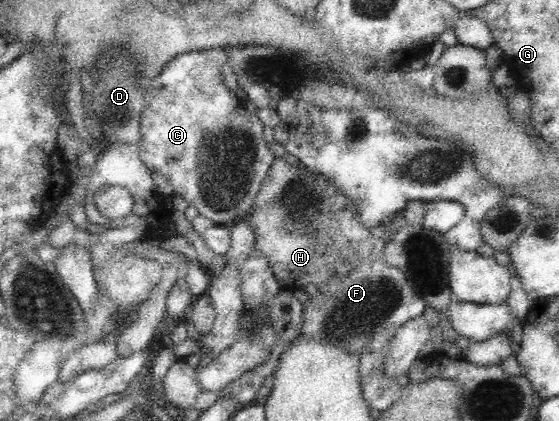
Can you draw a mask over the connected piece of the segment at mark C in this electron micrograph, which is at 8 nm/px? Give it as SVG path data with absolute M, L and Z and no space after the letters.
M212 48L207 50L191 51L183 53L173 60L170 60L166 64L166 67L159 73L159 76L153 77L150 87L143 88L143 97L145 97L145 108L143 108L143 114L141 114L141 126L139 128L141 139L138 144L139 155L141 155L141 160L143 164L147 165L147 168L151 172L161 173L161 175L167 177L167 182L169 186L174 188L174 192L183 196L183 198L189 202L189 204L197 207L198 214L201 217L209 218L211 222L215 225L232 225L235 222L241 220L240 218L245 218L247 214L250 214L254 210L254 204L257 194L261 188L262 182L267 176L271 164L273 164L274 158L276 156L272 145L267 144L264 139L263 127L264 124L259 120L259 117L246 109L246 100L241 100L237 98L231 89L223 82L222 68L227 62L227 50L226 48Z

